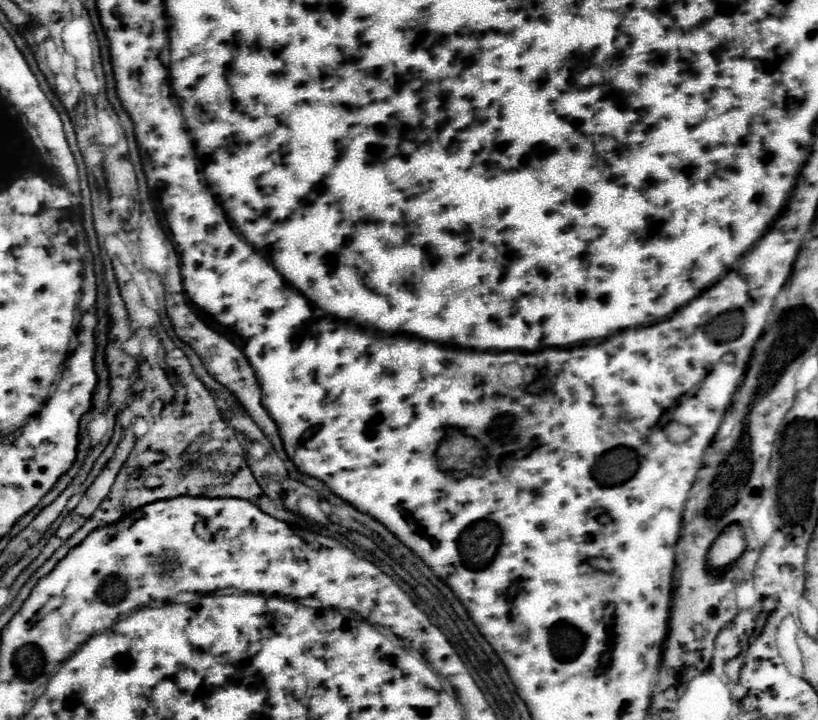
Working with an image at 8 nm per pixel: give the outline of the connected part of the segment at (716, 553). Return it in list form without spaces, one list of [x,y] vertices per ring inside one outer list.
[[[730,525],[720,533],[720,537],[710,547],[710,561],[718,565],[718,569],[724,569],[724,565],[730,565],[740,557],[744,551],[744,537],[740,525]]]

